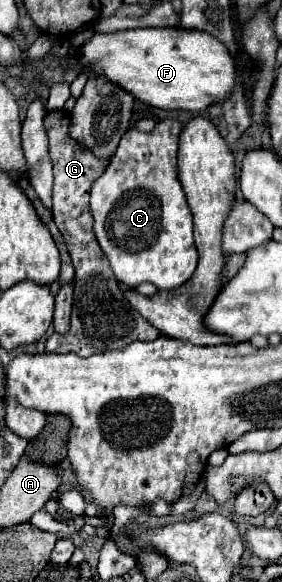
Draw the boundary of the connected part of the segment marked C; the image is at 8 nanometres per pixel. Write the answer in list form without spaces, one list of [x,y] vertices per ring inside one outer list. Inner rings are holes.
[[[162,120],[148,134],[130,128],[122,136],[116,154],[110,158],[106,172],[92,184],[90,204],[98,244],[110,260],[116,280],[130,288],[136,288],[142,282],[152,282],[160,290],[174,290],[192,278],[198,264],[198,252],[192,236],[192,214],[176,174],[180,128],[180,122],[176,120]]]

